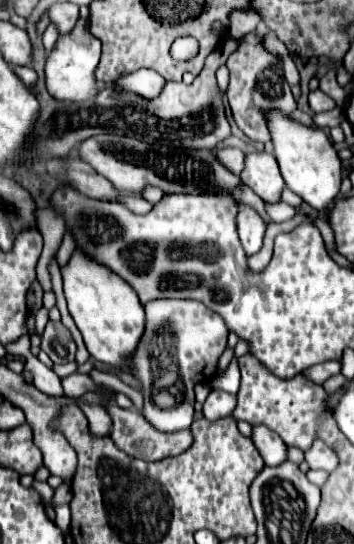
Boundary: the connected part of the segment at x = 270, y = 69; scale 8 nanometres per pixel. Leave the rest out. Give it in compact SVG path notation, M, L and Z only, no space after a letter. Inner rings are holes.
M256 31L244 35L240 39L238 49L228 57L226 67L230 69L230 85L226 91L232 115L236 125L242 129L244 135L248 135L252 141L268 143L268 129L264 127L264 111L266 109L280 109L282 113L292 113L296 109L296 101L292 97L290 85L284 79L282 63L276 55L272 55L260 41L260 35Z

